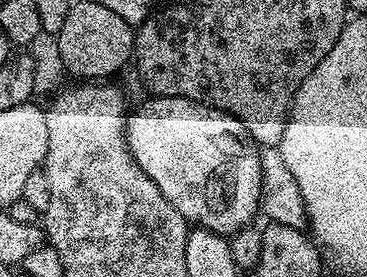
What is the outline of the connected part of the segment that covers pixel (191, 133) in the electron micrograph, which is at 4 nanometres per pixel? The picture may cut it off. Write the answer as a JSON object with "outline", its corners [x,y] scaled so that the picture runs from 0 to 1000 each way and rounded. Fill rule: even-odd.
{"outline":[[[496,350],[403,354],[373,397],[349,412],[341,440],[341,509],[351,520],[368,588],[401,625],[455,704],[455,733],[488,762],[507,798],[580,841],[632,848],[681,823],[703,794],[711,747],[711,560],[687,495],[670,484],[662,444],[627,408],[512,365]]]}

